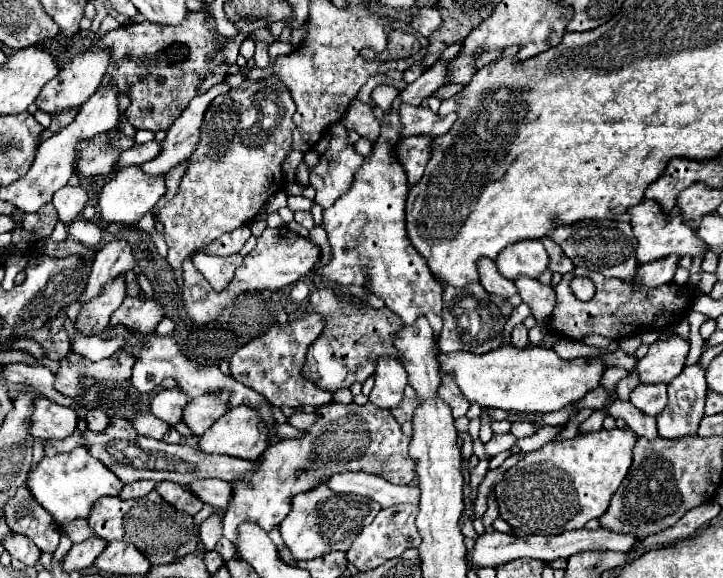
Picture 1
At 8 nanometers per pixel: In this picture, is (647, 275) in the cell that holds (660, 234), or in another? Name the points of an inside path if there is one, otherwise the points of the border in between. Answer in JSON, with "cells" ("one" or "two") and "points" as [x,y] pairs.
{"cells":"two","points":[[640,265],[651,263],[673,254],[679,255],[681,258]]}

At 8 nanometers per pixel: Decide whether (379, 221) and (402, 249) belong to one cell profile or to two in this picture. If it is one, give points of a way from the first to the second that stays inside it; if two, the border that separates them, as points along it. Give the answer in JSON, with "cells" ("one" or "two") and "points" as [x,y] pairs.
{"cells":"one","points":[[385,244]]}

